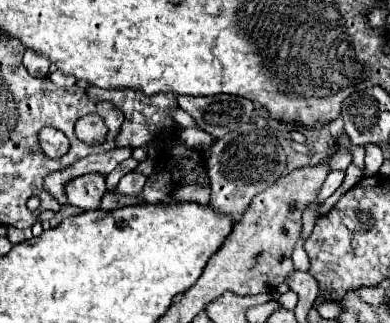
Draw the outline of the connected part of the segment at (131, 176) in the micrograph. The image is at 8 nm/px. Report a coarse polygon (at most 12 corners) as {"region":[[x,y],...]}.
{"region":[[139,173],[121,177],[117,191],[137,197],[143,191],[145,177]]}

